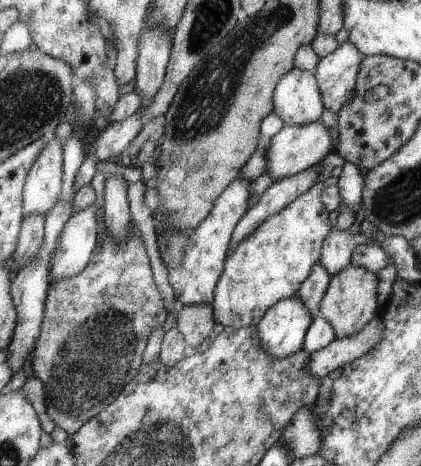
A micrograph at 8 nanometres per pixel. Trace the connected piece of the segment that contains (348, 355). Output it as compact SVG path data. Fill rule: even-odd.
M380 313L368 326L350 338L336 339L326 348L312 353L308 362L308 372L316 378L324 379L338 368L368 354L384 338L384 320Z

